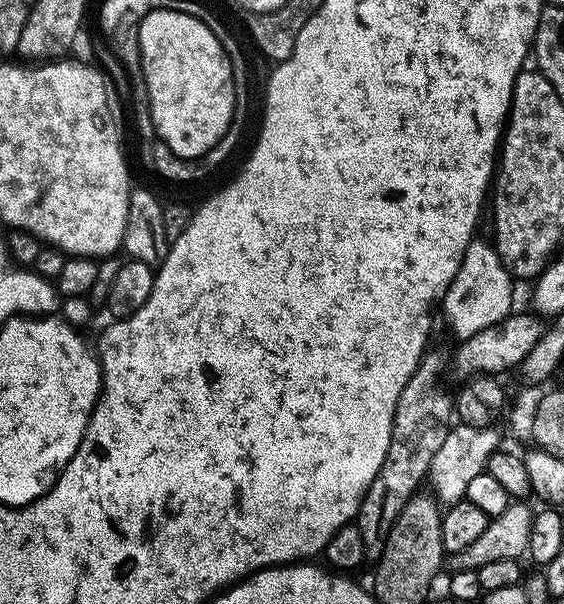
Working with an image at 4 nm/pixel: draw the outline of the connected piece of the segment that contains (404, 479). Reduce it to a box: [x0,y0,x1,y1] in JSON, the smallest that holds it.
[357,354,453,559]

